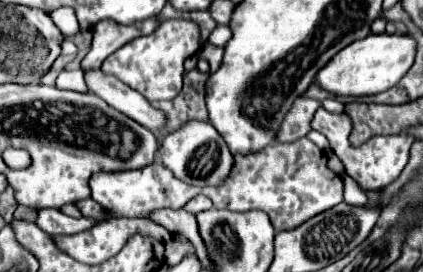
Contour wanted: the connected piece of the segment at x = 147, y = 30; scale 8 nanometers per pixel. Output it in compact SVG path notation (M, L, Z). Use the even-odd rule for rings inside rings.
M110 19L100 21L94 27L94 39L92 39L92 49L88 55L82 59L82 71L96 71L102 67L104 59L118 51L122 45L128 41L140 37L140 35L150 35L158 27L158 19L154 21L140 21L138 25L122 25L114 23Z

